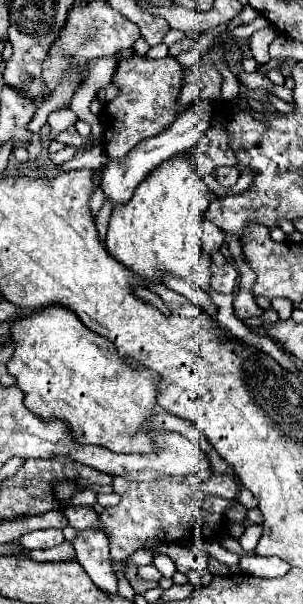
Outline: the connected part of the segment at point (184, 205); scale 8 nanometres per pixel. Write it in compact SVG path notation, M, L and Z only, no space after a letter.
M177 154L165 164L157 166L135 190L129 204L115 208L109 220L105 250L133 274L147 284L133 286L133 294L165 316L169 316L163 300L149 288L149 284L161 284L165 274L187 278L193 266L207 266L209 256L201 252L201 216L205 208L215 200L197 176L189 156Z

